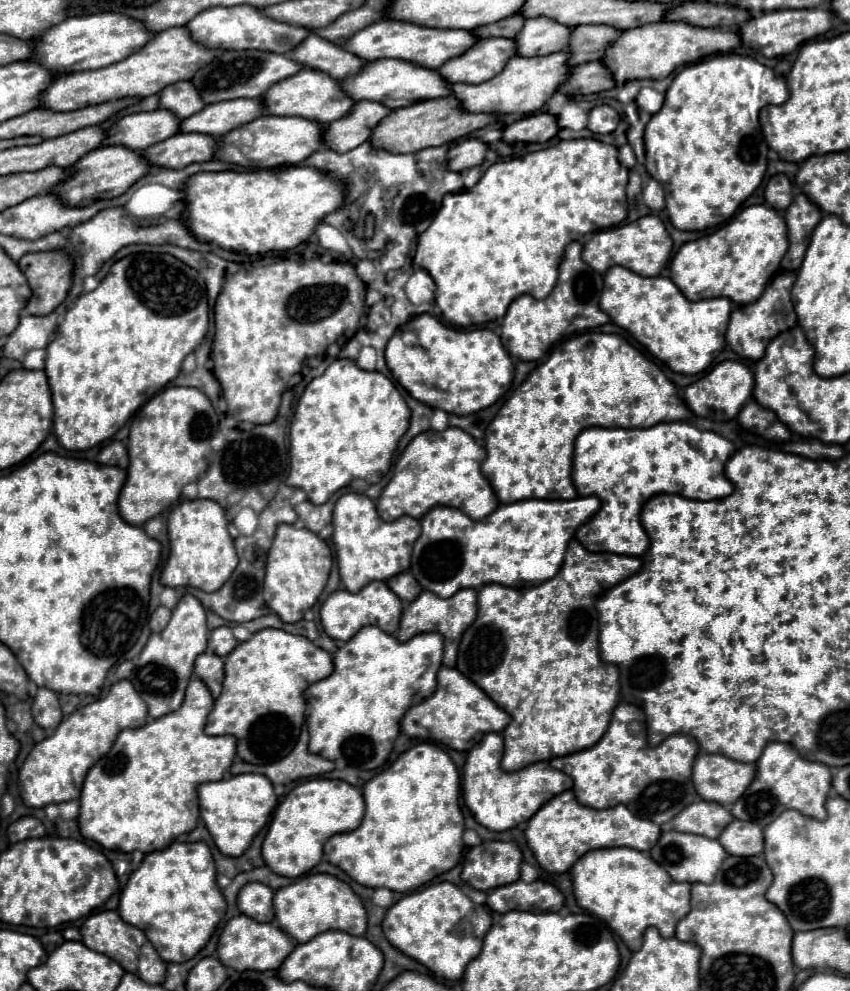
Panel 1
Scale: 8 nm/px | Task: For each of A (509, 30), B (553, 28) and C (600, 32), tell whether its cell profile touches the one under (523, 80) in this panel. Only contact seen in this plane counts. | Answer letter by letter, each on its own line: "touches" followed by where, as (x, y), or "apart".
A: apart
B: touches (539, 56)
C: touches (567, 59)

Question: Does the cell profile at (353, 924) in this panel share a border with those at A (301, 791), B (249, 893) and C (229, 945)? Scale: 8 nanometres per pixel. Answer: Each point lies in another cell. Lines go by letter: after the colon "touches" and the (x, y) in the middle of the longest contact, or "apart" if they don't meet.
A: touches (303, 875)
B: touches (273, 906)
C: touches (285, 931)

